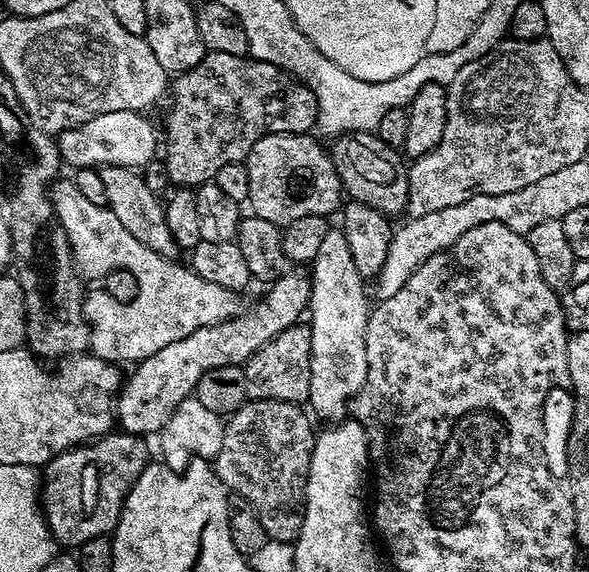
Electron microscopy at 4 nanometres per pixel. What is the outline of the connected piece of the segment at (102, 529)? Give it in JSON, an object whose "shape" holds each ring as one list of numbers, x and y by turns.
{"shape":[[117,430,88,444,68,448,44,465,39,503,49,533,58,545,65,547,66,544,69,547,66,549,76,550,91,538,112,533,127,494,150,463,149,448,145,444,148,443,142,437]]}

